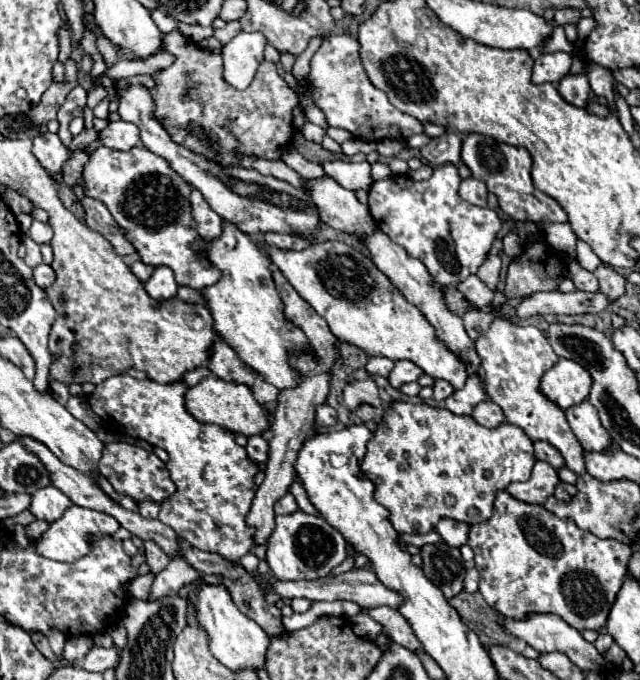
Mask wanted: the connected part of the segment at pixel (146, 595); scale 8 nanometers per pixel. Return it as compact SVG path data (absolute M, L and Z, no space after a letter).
M148 573L148 575L140 575L138 579L134 579L134 583L130 583L128 591L134 599L140 599L140 601L150 601L150 587L154 583L154 575Z

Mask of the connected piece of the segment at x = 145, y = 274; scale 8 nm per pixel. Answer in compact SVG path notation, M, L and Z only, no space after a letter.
M138 259L136 263L132 263L132 265L130 265L130 269L132 269L132 271L134 271L134 275L138 275L138 279L142 279L142 281L146 281L146 279L152 275L152 271L154 271L154 267L152 267L152 265L142 263L140 259Z

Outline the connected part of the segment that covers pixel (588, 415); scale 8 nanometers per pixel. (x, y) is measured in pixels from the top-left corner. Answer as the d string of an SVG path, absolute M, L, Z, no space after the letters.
M582 401L570 409L566 409L566 419L578 437L580 445L586 451L602 451L610 445L610 435L602 427L598 413L590 401Z

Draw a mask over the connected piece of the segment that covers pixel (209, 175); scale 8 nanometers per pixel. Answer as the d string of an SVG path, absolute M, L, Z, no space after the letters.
M128 83L122 87L116 87L118 97L118 113L122 121L136 123L140 127L140 141L146 149L160 155L168 161L168 165L194 189L198 189L208 205L230 223L238 223L242 231L248 235L268 233L268 231L310 231L310 235L316 235L318 225L318 213L314 211L314 203L306 199L306 193L292 187L290 183L276 179L276 177L264 177L254 169L234 167L234 165L222 165L212 159L206 159L200 153L190 151L188 147L176 143L170 139L170 133L164 129L164 123L154 115L156 105L152 99L152 93L142 83Z

